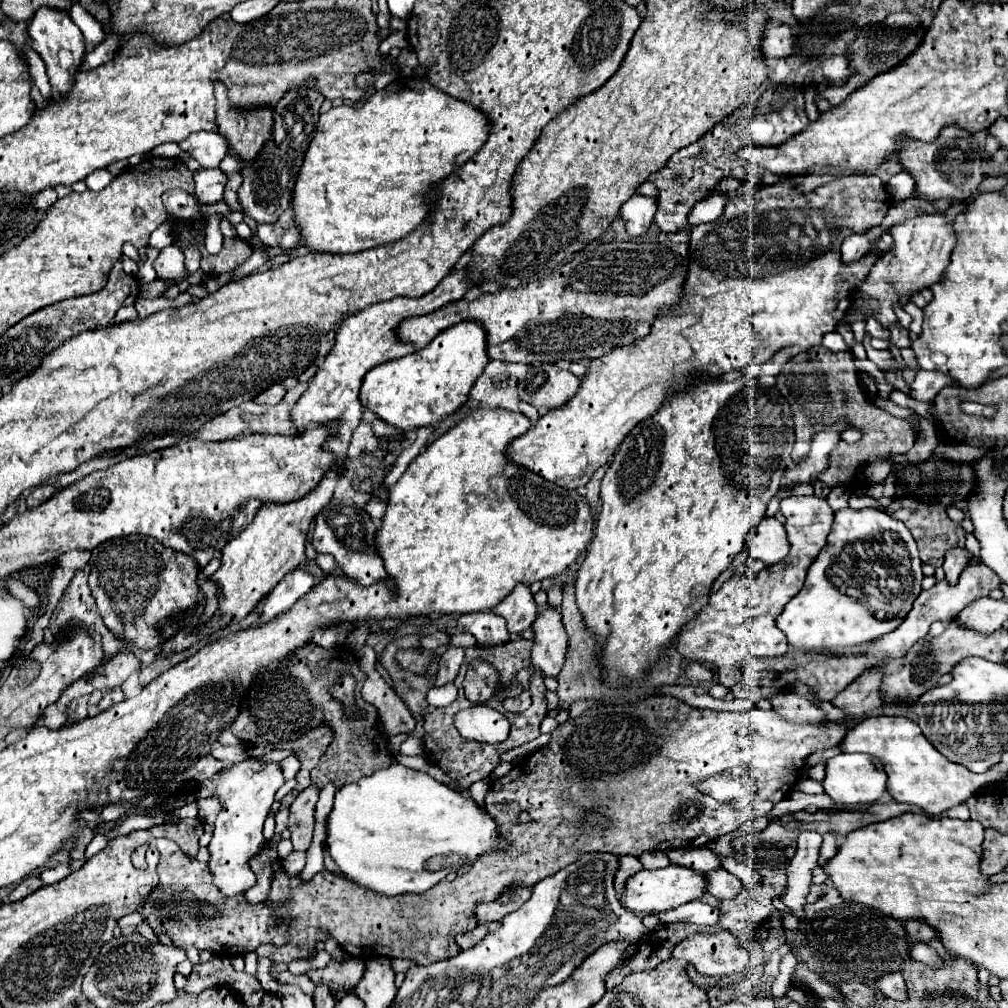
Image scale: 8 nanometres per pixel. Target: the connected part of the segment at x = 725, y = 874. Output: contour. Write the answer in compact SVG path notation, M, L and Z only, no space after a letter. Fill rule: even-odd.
M723 867L707 871L705 879L707 879L707 891L717 899L731 899L741 891L739 877L735 877Z

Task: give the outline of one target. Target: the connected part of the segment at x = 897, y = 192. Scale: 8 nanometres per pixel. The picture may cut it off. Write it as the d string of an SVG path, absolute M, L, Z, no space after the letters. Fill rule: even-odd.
M897 173L889 179L887 183L887 191L893 197L893 201L905 201L911 197L911 191L915 189L915 181L909 173Z

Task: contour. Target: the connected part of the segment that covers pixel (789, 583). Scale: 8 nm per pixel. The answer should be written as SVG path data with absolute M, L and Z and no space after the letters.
M811 495L811 497L789 497L789 499L783 499L781 501L781 513L785 515L785 531L787 531L787 539L791 543L791 549L789 549L789 555L785 559L781 559L779 563L773 563L773 565L767 565L763 571L757 573L757 577L753 579L747 578L745 575L731 577L729 581L723 583L723 587L715 593L711 593L709 597L709 605L699 613L697 619L693 619L679 635L677 639L677 651L687 657L687 659L693 659L693 661L703 661L703 663L709 663L715 667L717 675L719 675L719 683L727 685L727 687L733 687L739 683L739 677L743 677L743 673L739 673L741 665L755 657L755 659L781 659L789 645L787 645L787 639L785 635L775 627L775 619L781 615L785 603L795 597L803 583L805 583L805 575L807 575L807 569L811 567L811 563L815 561L817 553L823 549L825 545L825 539L831 531L831 523L833 523L833 511L827 503L825 497L817 497L817 495Z

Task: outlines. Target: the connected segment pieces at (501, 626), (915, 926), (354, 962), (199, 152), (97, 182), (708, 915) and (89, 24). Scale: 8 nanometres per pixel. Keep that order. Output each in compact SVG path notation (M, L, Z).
M481 611L481 613L461 615L457 623L465 631L473 633L477 639L477 645L481 645L481 647L495 647L495 645L503 645L509 641L507 625L505 625L503 617L499 617L495 613Z
M905 921L905 935L907 943L929 943L935 937L935 931L929 925L923 925L921 921Z
M351 957L345 963L331 961L323 969L311 969L311 971L307 971L307 977L311 981L315 981L315 983L325 983L331 989L347 987L347 991L351 991L353 985L363 975L363 969L365 969L365 965L361 963L361 959L353 959Z
M199 131L179 143L181 149L191 151L203 167L219 167L219 163L229 155L229 141L219 131Z
M99 169L99 171L91 173L91 175L85 179L85 183L87 183L87 187L89 187L91 191L99 191L99 189L105 187L111 179L113 179L113 173L111 173L109 169Z
M691 901L691 903L679 905L677 909L657 913L657 919L661 923L687 921L687 923L697 923L697 925L715 925L719 919L719 909L705 909L701 901Z
M79 3L71 5L69 15L71 15L71 19L75 21L75 25L81 29L81 33L83 33L85 43L87 43L89 49L97 47L97 45L103 41L105 35L103 35L103 29L101 29L99 21L97 21L91 13L87 13Z

